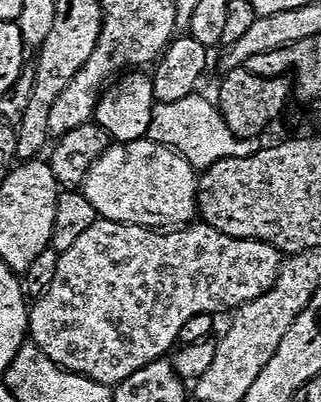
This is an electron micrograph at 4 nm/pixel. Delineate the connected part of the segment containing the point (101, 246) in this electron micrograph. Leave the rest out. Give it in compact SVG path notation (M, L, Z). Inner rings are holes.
M99 218L95 226L91 226L91 230L87 230L87 234L81 235L79 242L71 246L71 250L61 253L59 270L55 270L55 282L51 282L47 294L43 294L43 298L32 305L29 313L29 336L32 343L36 344L39 350L43 350L43 354L47 354L51 362L55 362L61 368L66 368L68 372L78 372L80 376L89 376L100 384L116 386L122 384L127 378L131 378L135 370L143 370L143 366L168 357L178 347L183 326L187 326L191 318L218 314L217 312L225 312L228 308L236 310L267 294L276 286L277 279L281 277L282 263L283 253L277 245L268 244L262 240L231 238L204 222L194 222L184 228L164 232L155 228L120 224Z

